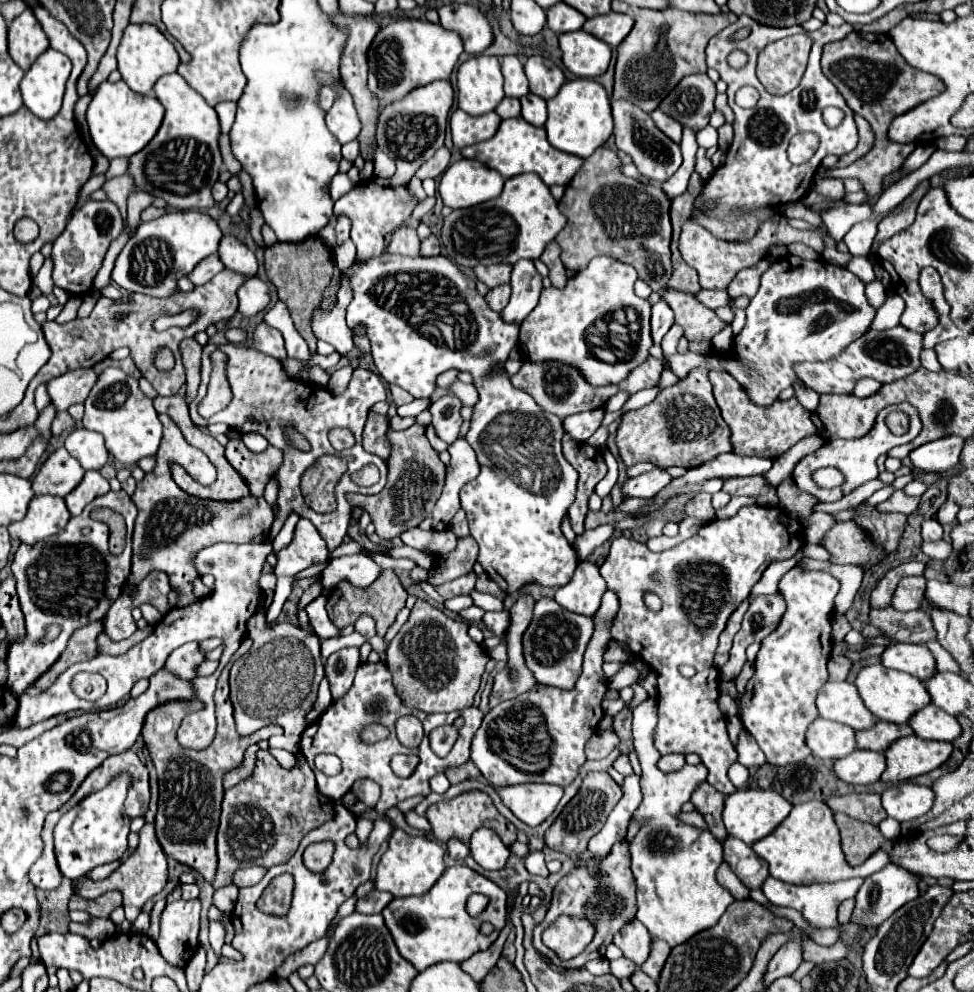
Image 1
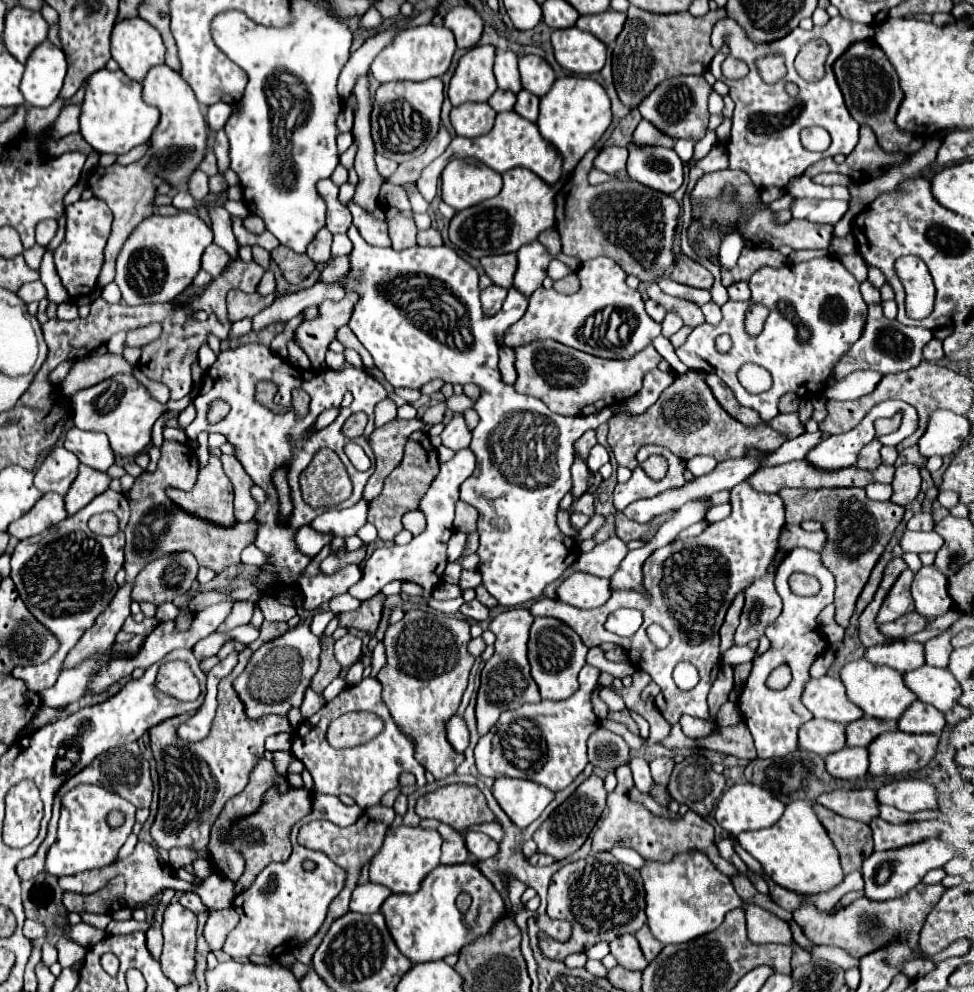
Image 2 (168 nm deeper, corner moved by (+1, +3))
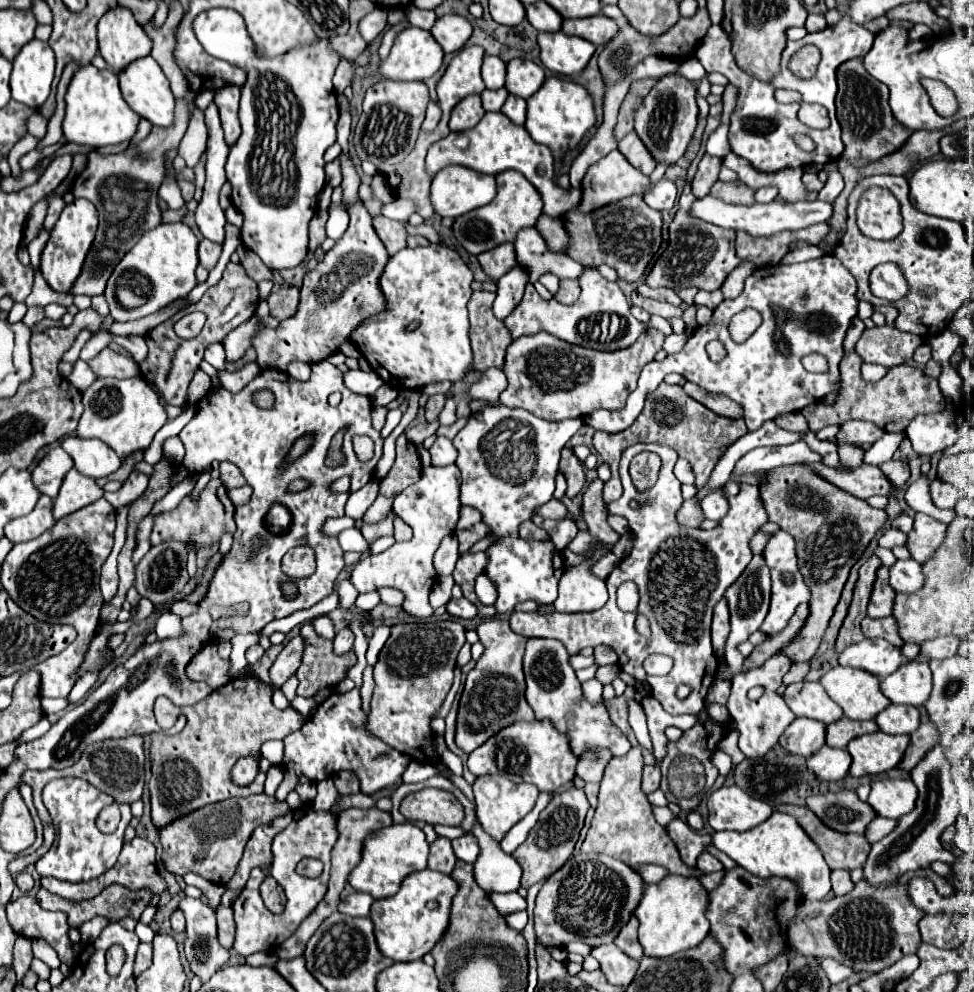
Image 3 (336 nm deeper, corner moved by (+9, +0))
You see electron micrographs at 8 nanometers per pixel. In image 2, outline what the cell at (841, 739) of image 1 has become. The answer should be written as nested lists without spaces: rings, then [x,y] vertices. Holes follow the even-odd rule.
[[[812,718],[800,728],[798,744],[808,752],[828,756],[846,746],[846,728],[840,722]]]

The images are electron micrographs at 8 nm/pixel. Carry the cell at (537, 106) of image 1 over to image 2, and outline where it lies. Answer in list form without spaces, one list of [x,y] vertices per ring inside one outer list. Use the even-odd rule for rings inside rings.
[[[522,90],[518,94],[518,102],[516,102],[516,108],[514,110],[522,118],[526,118],[530,122],[536,122],[538,120],[538,104],[540,104],[540,98],[536,98],[534,94],[528,94],[526,90]]]

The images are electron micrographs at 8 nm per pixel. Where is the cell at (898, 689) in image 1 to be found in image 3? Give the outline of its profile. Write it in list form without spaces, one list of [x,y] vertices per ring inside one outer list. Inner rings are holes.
[[[834,667],[822,675],[820,685],[826,689],[830,699],[838,703],[848,719],[874,719],[890,699],[880,691],[880,679],[860,669]]]

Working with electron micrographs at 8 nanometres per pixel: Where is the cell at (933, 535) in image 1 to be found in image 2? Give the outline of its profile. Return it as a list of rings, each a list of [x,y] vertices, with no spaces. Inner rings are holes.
[[[916,514],[908,520],[908,528],[910,530],[932,530],[934,528],[934,520],[932,520],[932,514]]]

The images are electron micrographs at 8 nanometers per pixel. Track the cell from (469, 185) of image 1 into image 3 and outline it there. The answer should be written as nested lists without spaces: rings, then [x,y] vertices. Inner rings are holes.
[[[448,165],[438,171],[430,187],[430,203],[440,217],[460,217],[490,203],[496,197],[492,175],[476,173],[468,167]]]

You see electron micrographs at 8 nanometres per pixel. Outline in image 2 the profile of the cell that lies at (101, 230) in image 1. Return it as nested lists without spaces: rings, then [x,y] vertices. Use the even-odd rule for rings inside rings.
[[[98,198],[78,200],[66,208],[66,236],[64,242],[58,246],[58,250],[54,252],[54,264],[64,288],[72,298],[90,296],[90,292],[96,288],[110,226],[112,226],[112,212]]]

